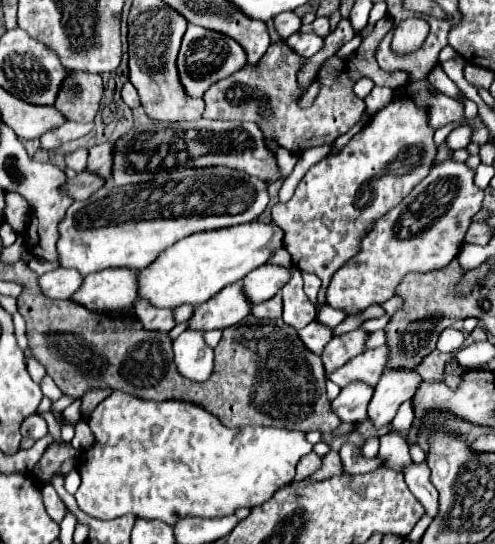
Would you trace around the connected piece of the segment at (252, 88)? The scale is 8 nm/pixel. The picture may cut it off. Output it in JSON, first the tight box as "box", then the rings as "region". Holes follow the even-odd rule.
{"box":[204,17,408,155],"region":[[[390,17],[380,19],[374,29],[362,39],[362,45],[348,57],[338,59],[338,57],[330,57],[318,77],[320,77],[320,93],[314,101],[312,107],[308,109],[300,109],[298,107],[298,97],[304,93],[300,91],[298,83],[296,83],[296,71],[302,65],[302,57],[298,57],[284,41],[276,41],[268,47],[266,55],[260,59],[258,65],[246,65],[240,71],[236,71],[234,75],[214,83],[206,95],[204,95],[204,103],[206,103],[206,111],[204,117],[206,119],[232,119],[232,121],[254,121],[258,123],[258,127],[262,129],[264,135],[276,135],[278,143],[292,151],[297,155],[302,155],[306,149],[310,147],[320,147],[320,145],[328,145],[334,143],[340,135],[348,133],[362,117],[364,109],[360,107],[360,99],[354,95],[352,87],[360,77],[370,77],[374,81],[374,85],[384,85],[390,87],[394,91],[400,91],[406,87],[408,83],[408,75],[404,71],[382,71],[374,59],[374,51],[378,49],[378,43],[382,41],[382,37],[394,27],[394,23],[390,21]],[[262,95],[266,95],[270,99],[272,111],[274,111],[274,119],[266,119],[262,121],[258,117],[258,103],[262,99]]]}

